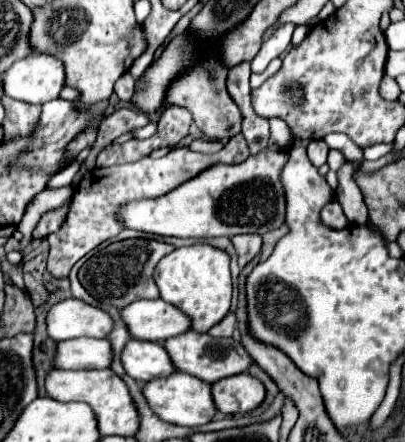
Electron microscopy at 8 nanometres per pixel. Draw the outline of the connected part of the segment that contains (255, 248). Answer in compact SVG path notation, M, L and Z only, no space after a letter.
M241 234L241 236L233 236L231 238L233 246L237 248L239 254L239 266L245 268L245 264L249 264L261 250L261 236L259 234Z

